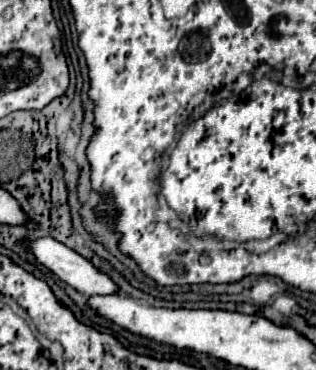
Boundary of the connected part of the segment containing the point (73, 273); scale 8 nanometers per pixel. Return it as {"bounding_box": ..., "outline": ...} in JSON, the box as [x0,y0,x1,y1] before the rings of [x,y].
{"bounding_box":[29,238,119,296],"outline":[[[39,238],[29,242],[29,248],[37,256],[37,262],[47,266],[63,282],[87,296],[107,296],[117,294],[119,290],[111,276],[97,270],[87,258],[53,238]]]}

